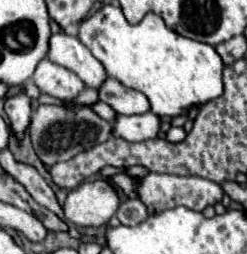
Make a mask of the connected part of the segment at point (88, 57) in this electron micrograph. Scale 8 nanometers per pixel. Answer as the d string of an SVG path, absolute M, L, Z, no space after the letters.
M56 32L50 36L48 60L72 70L90 88L98 88L106 78L104 66L92 56L92 52L76 36L66 32Z

